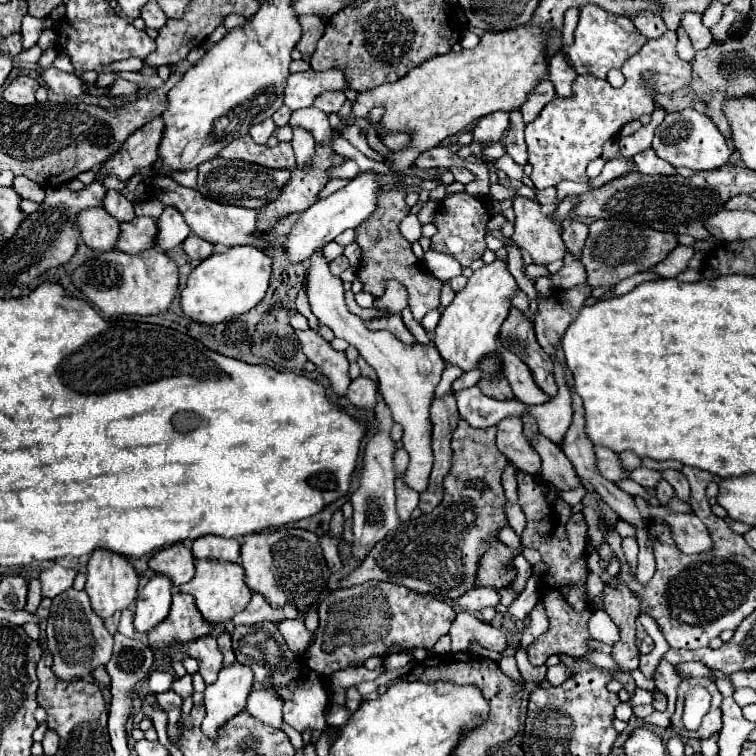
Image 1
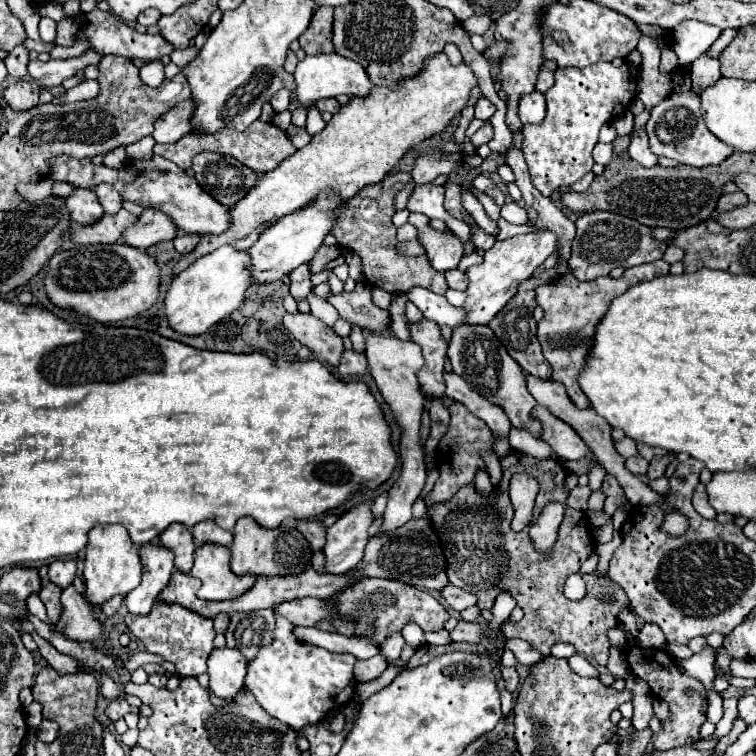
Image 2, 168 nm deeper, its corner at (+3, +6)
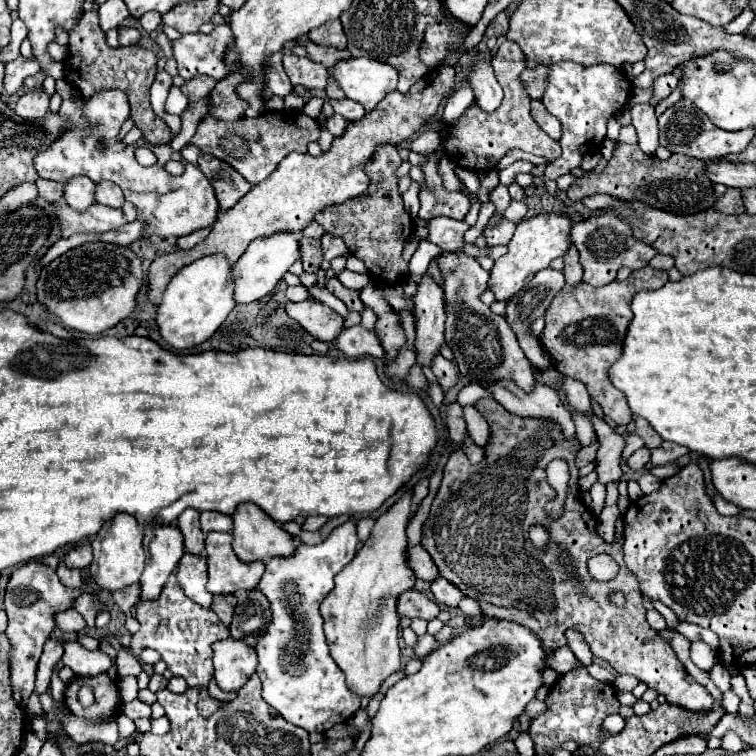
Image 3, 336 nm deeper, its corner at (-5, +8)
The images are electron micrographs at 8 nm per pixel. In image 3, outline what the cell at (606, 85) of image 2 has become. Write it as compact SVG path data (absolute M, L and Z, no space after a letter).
M556 62L548 68L546 90L540 102L562 122L562 156L550 162L544 170L546 180L556 180L562 174L568 174L572 168L580 166L582 158L598 150L606 138L606 122L612 118L622 106L628 104L632 92L632 84L628 78L608 64L582 66L576 62Z

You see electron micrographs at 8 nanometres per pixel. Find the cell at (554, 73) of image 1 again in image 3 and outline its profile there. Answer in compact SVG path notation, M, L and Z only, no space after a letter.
M538 66L534 70L524 70L520 74L520 80L524 82L524 88L532 100L540 100L544 94L544 78L546 78L546 66Z

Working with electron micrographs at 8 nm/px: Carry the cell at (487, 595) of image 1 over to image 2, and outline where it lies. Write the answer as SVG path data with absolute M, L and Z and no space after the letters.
M448 584L448 586L442 590L442 596L444 596L444 600L450 604L450 608L454 608L454 610L458 610L458 612L462 612L462 610L466 610L466 608L470 608L470 606L474 606L474 604L478 602L476 594L466 592L466 590L462 590L462 588L456 588L456 586L452 586L452 584Z

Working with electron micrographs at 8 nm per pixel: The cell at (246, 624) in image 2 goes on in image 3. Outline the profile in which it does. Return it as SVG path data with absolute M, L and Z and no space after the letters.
M250 590L244 594L244 598L238 602L234 610L230 634L232 638L244 640L246 644L254 646L260 634L264 634L264 628L268 628L270 620L272 620L272 612L266 596L260 590Z

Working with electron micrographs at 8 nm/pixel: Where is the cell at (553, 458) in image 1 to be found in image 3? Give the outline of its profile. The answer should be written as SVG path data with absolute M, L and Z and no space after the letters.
M444 252L438 256L438 268L442 272L442 290L448 304L444 336L446 344L452 348L462 376L468 376L470 382L492 382L492 378L516 378L518 386L530 390L534 386L534 370L524 356L516 334L504 320L494 312L486 312L486 306L480 300L480 294L488 288L490 274L466 254Z

